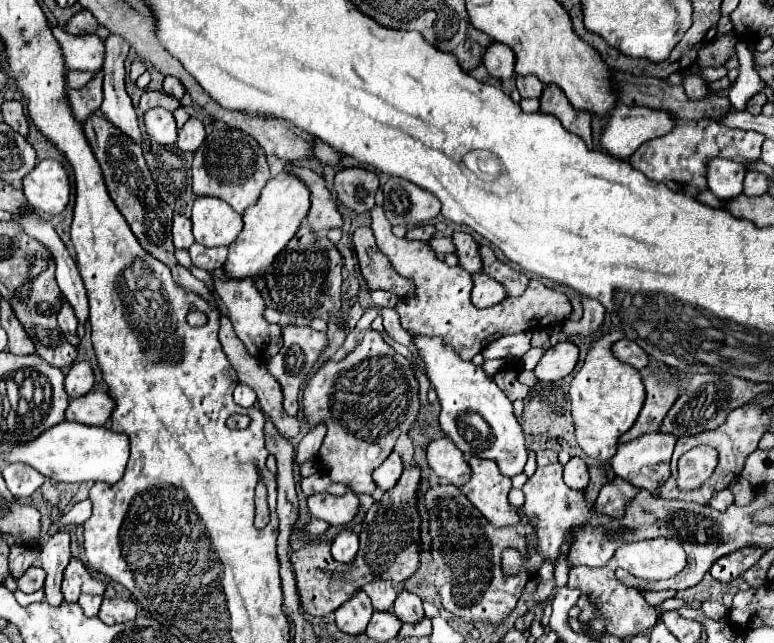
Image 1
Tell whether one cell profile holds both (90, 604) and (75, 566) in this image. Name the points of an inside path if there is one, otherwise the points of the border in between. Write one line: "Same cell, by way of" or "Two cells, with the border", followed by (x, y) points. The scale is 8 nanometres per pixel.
Two cells, with the border (78, 602), (79, 596), (83, 595), (84, 593), (105, 596)

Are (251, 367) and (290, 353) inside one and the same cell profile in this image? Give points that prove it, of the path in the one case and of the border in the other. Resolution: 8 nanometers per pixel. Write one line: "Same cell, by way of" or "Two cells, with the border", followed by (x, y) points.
Two cells, with the border (265, 362), (269, 374), (281, 385), (285, 412), (289, 416), (297, 417)

